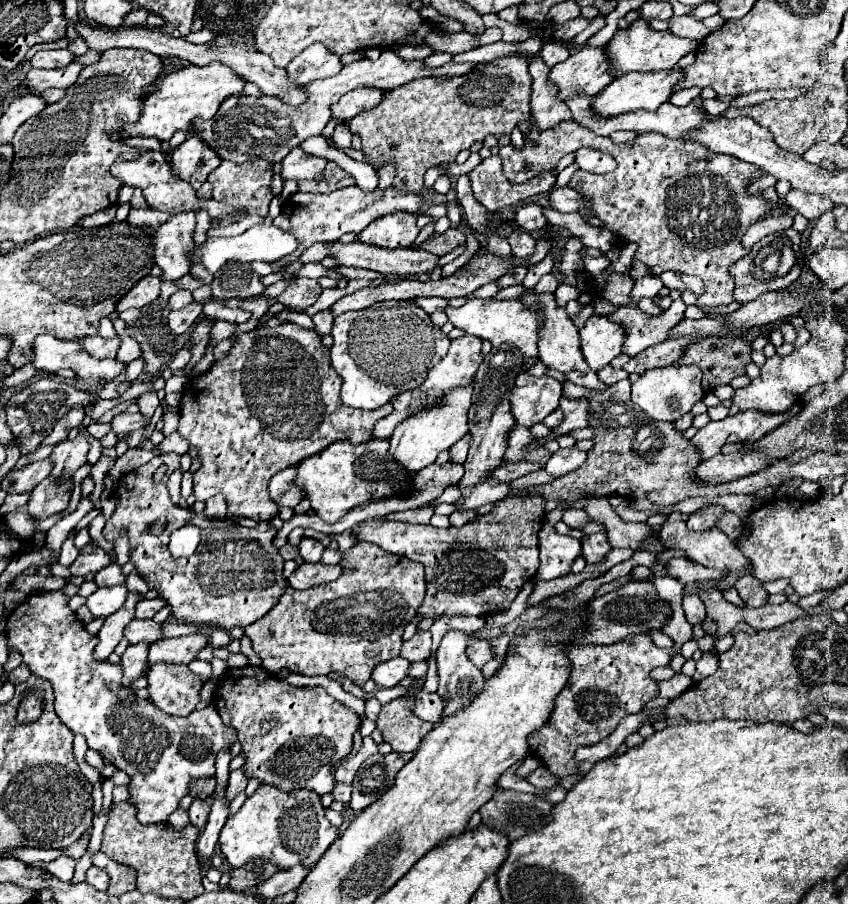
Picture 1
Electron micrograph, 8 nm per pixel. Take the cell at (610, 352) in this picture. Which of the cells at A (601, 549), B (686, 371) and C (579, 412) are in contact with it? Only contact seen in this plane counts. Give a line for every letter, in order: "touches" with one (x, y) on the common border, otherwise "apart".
A: apart
B: apart
C: apart

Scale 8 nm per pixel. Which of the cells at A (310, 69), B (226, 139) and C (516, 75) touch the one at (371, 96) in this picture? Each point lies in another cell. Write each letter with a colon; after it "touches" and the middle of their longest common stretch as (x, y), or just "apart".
A: apart
B: touches (353, 90)
C: touches (367, 109)

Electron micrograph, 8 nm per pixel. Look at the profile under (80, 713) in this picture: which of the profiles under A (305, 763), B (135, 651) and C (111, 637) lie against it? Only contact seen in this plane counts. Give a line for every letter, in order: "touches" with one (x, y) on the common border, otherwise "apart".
A: touches (225, 723)
B: touches (122, 676)
C: touches (95, 648)

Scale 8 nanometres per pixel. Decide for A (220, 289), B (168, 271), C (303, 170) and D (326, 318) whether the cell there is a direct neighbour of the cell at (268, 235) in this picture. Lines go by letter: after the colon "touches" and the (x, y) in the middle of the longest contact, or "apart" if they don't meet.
A: touches (229, 262)
B: touches (191, 253)
C: apart
D: apart

